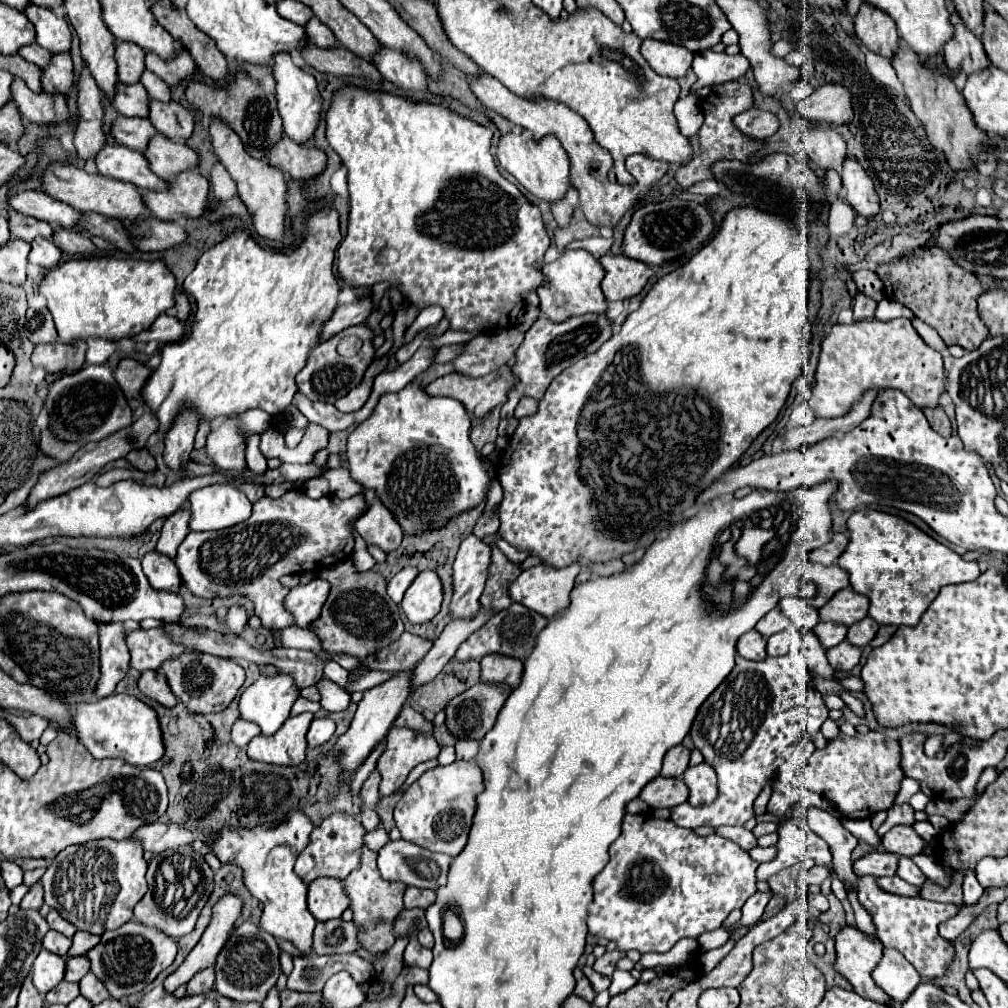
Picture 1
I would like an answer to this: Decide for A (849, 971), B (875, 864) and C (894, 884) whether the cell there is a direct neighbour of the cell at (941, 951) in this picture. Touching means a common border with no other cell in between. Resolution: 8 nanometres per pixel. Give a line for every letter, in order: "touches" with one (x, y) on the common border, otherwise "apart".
A: touches (880, 941)
B: touches (868, 875)
C: touches (893, 892)

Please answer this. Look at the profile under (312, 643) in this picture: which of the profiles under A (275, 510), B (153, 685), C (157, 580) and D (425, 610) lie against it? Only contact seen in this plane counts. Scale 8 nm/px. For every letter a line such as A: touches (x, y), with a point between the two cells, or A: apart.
A: touches (286, 627)
B: apart
C: apart
D: apart

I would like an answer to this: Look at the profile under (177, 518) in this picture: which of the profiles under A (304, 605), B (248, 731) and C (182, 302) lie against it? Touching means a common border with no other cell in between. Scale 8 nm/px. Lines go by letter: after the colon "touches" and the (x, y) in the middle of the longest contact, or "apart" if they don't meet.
A: apart
B: apart
C: apart

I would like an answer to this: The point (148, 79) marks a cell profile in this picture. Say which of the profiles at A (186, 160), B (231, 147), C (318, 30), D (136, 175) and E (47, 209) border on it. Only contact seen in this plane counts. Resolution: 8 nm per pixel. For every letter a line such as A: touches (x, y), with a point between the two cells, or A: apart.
A: apart
B: apart
C: apart
D: apart
E: apart

